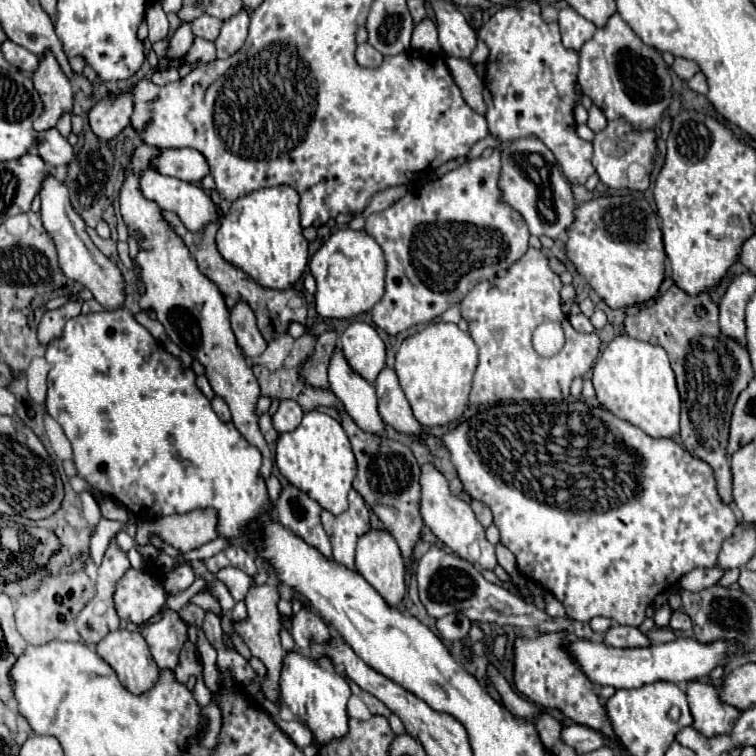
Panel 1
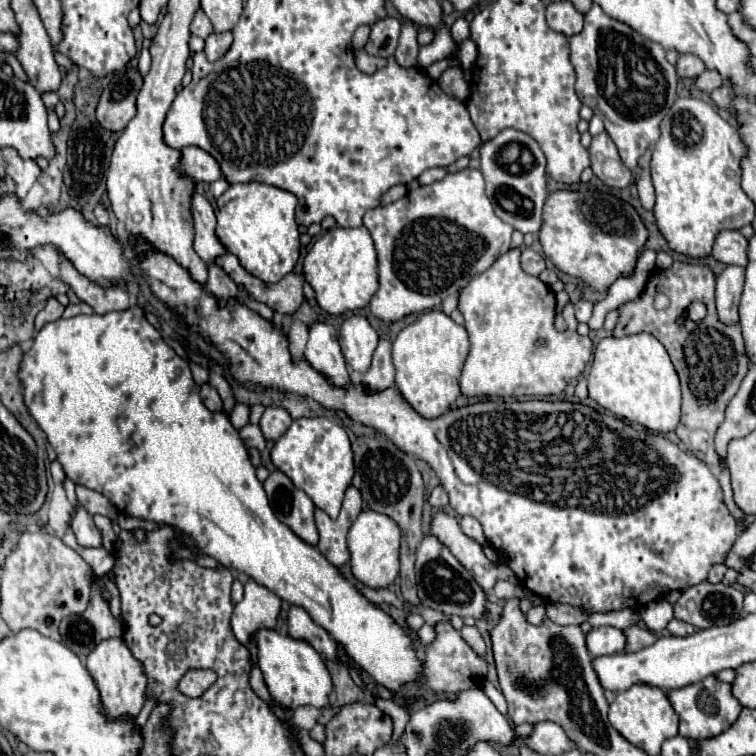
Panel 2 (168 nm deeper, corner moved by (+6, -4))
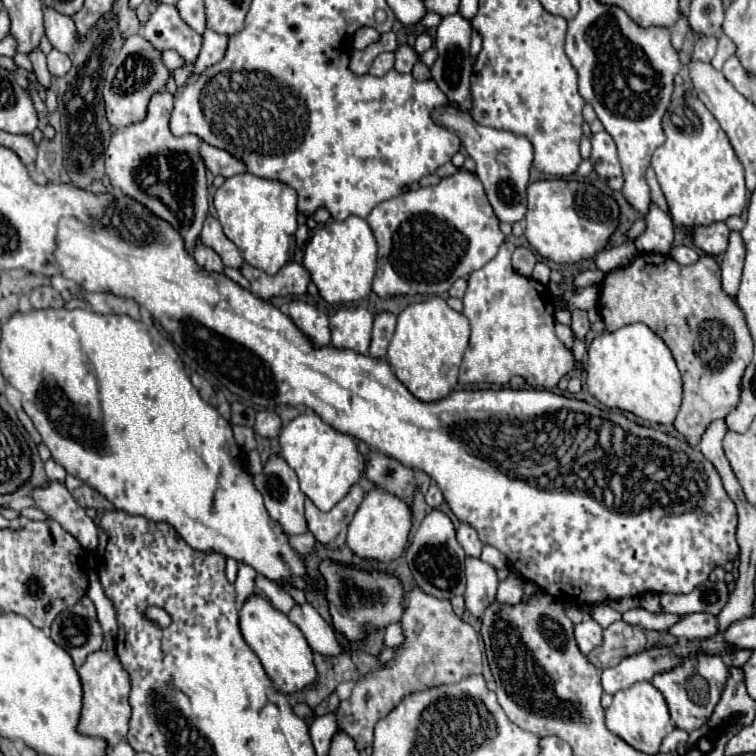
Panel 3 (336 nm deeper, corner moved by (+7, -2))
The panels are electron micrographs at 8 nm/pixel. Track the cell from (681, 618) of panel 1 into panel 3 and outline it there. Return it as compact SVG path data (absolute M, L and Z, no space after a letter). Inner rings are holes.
M696 612L696 614L688 614L684 620L680 620L676 626L672 626L668 632L678 638L702 640L702 638L714 636L718 632L718 626L716 626L714 614Z

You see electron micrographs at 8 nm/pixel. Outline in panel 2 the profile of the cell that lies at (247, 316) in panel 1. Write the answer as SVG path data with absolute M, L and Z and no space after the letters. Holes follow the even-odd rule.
M209 264L209 280L205 284L205 290L217 298L219 306L225 306L229 300L239 298L237 284L219 266L213 266L213 264Z

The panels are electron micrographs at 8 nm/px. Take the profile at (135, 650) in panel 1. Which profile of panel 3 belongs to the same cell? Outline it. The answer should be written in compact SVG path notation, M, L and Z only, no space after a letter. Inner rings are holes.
M98 650L86 658L86 662L78 668L78 676L82 682L84 698L82 698L82 712L80 722L76 730L84 736L102 738L106 740L108 748L114 748L122 736L128 732L128 720L130 720L130 704L128 704L128 692L130 692L130 678L126 670L122 670L122 664L118 662L118 656L108 650Z

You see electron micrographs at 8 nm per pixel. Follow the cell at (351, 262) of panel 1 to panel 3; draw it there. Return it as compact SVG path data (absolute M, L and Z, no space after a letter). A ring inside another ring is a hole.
M348 216L346 220L326 222L314 232L304 250L304 266L312 274L320 296L330 302L358 302L372 292L372 278L376 272L376 240L364 218Z

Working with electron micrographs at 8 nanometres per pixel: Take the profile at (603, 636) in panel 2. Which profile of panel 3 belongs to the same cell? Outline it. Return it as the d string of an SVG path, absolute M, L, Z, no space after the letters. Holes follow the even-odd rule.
M584 618L574 626L574 636L580 652L588 654L594 646L598 646L598 642L602 642L602 626L592 618Z

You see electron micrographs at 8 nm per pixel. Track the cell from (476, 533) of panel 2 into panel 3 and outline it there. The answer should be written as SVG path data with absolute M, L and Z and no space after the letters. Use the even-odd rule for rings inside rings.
M460 524L458 528L458 542L460 546L464 548L466 556L472 556L472 558L480 558L480 552L482 552L482 542L476 534L476 530L468 524Z

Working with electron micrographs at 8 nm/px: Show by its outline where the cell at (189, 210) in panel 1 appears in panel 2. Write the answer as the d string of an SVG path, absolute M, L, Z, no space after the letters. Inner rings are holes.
M193 192L191 196L191 216L193 216L193 248L195 252L209 264L215 260L215 256L221 256L225 252L223 244L215 236L215 212L213 206L207 202L205 196Z

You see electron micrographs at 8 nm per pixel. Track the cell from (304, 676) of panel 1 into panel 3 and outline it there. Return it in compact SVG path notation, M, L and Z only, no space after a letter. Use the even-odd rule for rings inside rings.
M250 596L240 608L240 632L246 640L246 644L254 650L254 654L260 658L266 674L274 682L274 686L284 694L294 694L302 690L304 686L310 686L316 682L316 670L312 662L312 650L300 632L296 624L288 620L288 616L280 610L276 610L270 600L264 596Z

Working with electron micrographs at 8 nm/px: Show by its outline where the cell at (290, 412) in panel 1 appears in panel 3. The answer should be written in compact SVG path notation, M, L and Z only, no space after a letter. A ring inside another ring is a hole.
M260 410L256 414L256 424L254 424L254 430L262 436L262 438L276 438L278 432L280 432L280 416L272 410Z

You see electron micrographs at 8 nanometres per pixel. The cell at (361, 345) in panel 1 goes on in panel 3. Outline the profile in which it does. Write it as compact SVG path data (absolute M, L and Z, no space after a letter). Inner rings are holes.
M342 308L330 318L332 346L366 354L370 348L372 314L366 308Z

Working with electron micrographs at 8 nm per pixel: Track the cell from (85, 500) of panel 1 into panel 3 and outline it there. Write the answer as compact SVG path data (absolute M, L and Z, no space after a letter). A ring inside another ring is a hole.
M48 460L48 462L44 464L44 468L46 468L46 476L48 476L48 480L60 480L60 482L64 482L64 478L66 478L66 470L64 470L62 466L58 466L54 460Z

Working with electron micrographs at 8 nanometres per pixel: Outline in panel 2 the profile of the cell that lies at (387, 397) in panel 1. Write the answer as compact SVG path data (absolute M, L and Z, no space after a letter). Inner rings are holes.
M387 340L379 342L379 346L373 354L371 368L363 376L361 384L365 386L365 390L369 394L377 394L377 392L383 392L385 388L395 386L395 368L391 362L391 344Z

